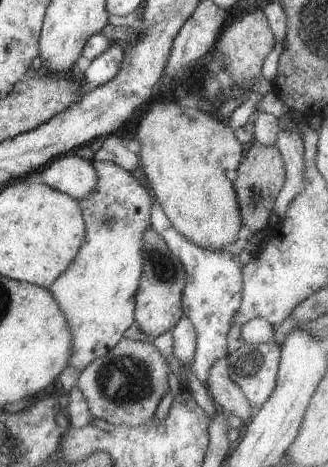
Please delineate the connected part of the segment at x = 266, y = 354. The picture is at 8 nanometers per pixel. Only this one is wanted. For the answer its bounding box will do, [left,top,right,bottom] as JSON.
[228,342,281,408]

